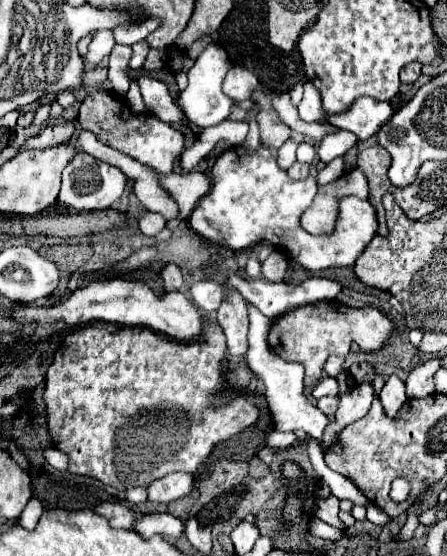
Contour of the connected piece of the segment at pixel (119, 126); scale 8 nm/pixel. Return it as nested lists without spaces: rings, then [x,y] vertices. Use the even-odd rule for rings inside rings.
[[[93,92],[83,100],[81,110],[79,110],[79,124],[83,130],[93,132],[99,142],[139,160],[141,164],[151,166],[159,174],[169,174],[175,162],[179,160],[181,152],[185,150],[183,134],[179,130],[171,128],[169,124],[161,122],[155,116],[131,114],[129,106],[121,98],[117,100],[109,92]]]

